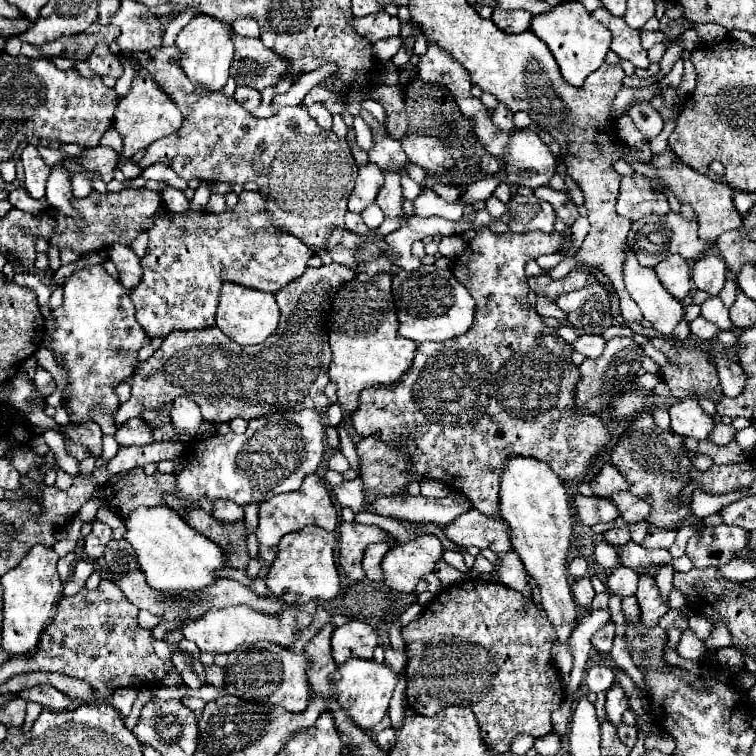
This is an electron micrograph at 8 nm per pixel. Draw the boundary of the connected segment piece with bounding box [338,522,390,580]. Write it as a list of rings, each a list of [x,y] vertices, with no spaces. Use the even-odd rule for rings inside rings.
[[[358,522],[340,524],[340,554],[338,562],[346,576],[352,580],[362,580],[366,574],[362,570],[364,548],[374,542],[388,542],[390,534],[378,526],[362,526]]]

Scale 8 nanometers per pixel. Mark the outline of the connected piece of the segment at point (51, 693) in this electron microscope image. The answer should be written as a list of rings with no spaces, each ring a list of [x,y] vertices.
[[[34,686],[34,688],[26,688],[26,692],[18,692],[18,696],[26,698],[26,700],[34,700],[38,704],[42,704],[48,710],[66,710],[70,708],[72,700],[68,696],[64,696],[62,692],[58,692],[52,686]]]

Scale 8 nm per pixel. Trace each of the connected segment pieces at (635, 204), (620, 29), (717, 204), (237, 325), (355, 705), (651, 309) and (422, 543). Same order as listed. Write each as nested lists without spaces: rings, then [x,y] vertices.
[[[634,174],[622,176],[616,212],[628,220],[638,220],[646,214],[668,214],[670,206],[666,196],[652,188],[650,178]]]
[[[606,8],[594,10],[592,16],[612,32],[612,44],[610,44],[612,52],[616,52],[620,58],[630,60],[636,68],[648,68],[650,66],[650,58],[640,44],[640,32],[638,30],[632,30],[624,22],[624,18],[612,16]]]
[[[672,150],[660,154],[660,156],[654,156],[654,160],[650,162],[658,168],[658,174],[662,176],[662,180],[674,188],[674,194],[680,202],[688,202],[690,206],[694,206],[694,212],[698,214],[698,224],[700,224],[700,230],[698,230],[698,236],[702,240],[708,240],[708,242],[716,242],[718,236],[726,230],[734,230],[734,228],[740,228],[742,224],[742,218],[740,214],[734,210],[734,204],[732,204],[732,194],[734,190],[724,184],[724,182],[718,182],[718,180],[710,180],[706,174],[700,174],[696,170],[692,170],[690,166],[686,166],[682,160],[678,160],[678,156],[674,156]]]
[[[226,282],[220,290],[220,304],[216,312],[216,326],[236,344],[260,344],[276,332],[280,320],[280,308],[274,294],[262,290],[250,290],[240,284]]]
[[[350,658],[346,660],[346,664],[338,666],[338,672],[332,674],[332,680],[334,680],[334,694],[338,696],[340,708],[344,708],[360,728],[370,730],[386,716],[392,692],[400,680],[400,672],[392,670],[386,662],[380,664],[376,660]]]
[[[626,252],[624,262],[624,282],[632,300],[640,306],[646,320],[666,338],[672,338],[674,328],[684,320],[682,304],[664,290],[654,268],[640,266],[634,252]]]
[[[432,534],[392,546],[382,560],[386,586],[396,592],[412,592],[422,576],[434,572],[442,552],[442,542]]]

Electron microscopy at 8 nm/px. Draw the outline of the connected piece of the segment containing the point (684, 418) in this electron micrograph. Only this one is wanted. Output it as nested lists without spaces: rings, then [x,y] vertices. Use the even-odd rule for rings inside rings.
[[[684,398],[676,402],[668,414],[672,420],[672,430],[684,438],[706,440],[716,424],[714,418],[702,410],[696,398]]]

